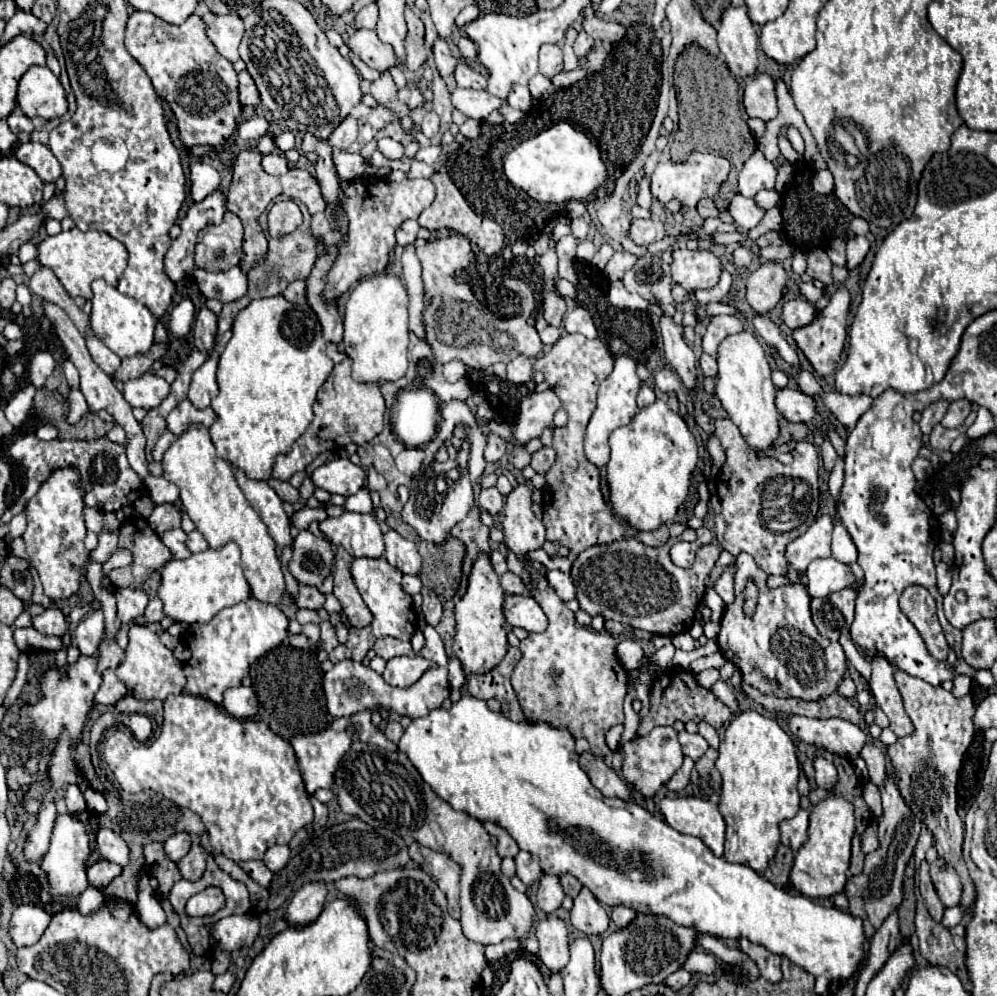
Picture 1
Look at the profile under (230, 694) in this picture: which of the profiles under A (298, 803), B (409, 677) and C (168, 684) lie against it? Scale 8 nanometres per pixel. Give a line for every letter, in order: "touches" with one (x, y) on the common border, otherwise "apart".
A: touches (234, 715)
B: apart
C: apart

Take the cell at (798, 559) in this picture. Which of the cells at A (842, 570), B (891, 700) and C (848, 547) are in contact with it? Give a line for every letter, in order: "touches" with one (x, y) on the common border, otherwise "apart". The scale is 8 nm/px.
A: touches (815, 559)
B: apart
C: touches (831, 536)

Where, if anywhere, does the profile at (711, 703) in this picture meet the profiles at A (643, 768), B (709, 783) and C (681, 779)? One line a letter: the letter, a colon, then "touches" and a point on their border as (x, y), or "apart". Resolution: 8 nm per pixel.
A: touches (653, 729)
B: apart
C: apart

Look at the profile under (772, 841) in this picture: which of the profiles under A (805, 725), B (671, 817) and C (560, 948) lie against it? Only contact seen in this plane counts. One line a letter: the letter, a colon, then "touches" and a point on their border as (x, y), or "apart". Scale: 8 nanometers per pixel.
A: touches (789, 732)
B: touches (725, 828)
C: apart

